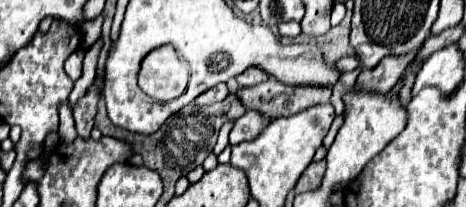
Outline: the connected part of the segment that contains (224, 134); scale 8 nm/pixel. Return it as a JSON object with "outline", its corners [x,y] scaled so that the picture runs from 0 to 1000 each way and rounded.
{"outline":[[[496,580],[496,589],[487,589],[487,599],[474,609],[474,628],[470,628],[470,676],[466,676],[461,715],[457,715],[457,734],[461,734],[466,754],[470,754],[470,744],[479,734],[479,715],[491,696],[491,638],[496,638],[500,599],[504,599],[504,580]]]}

